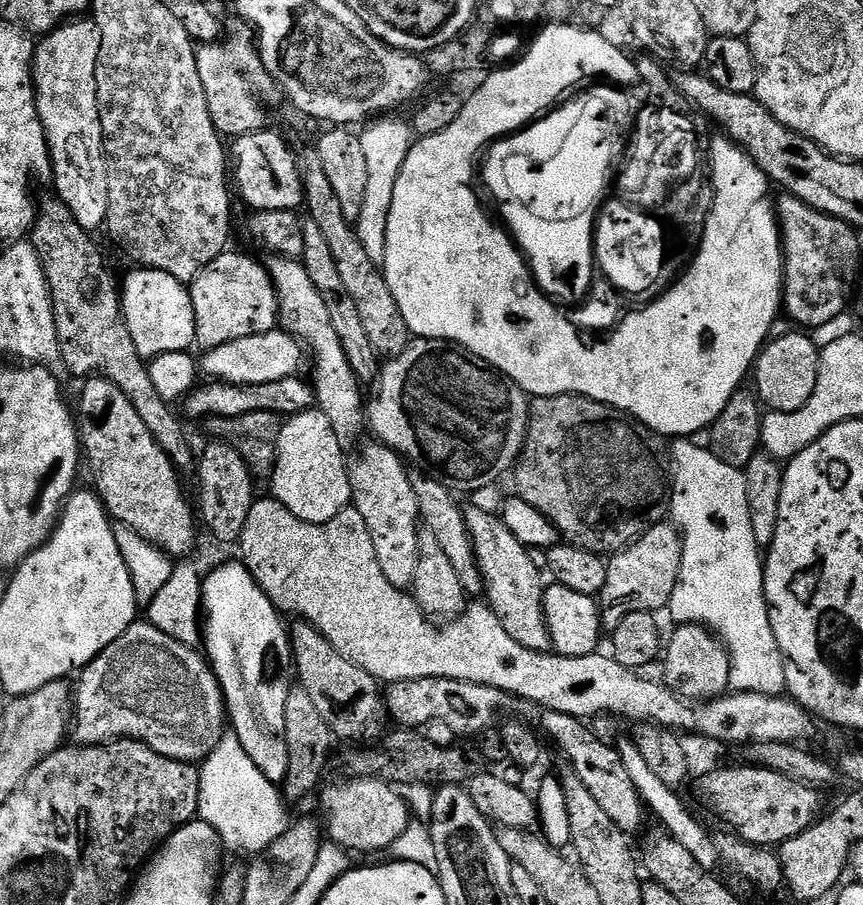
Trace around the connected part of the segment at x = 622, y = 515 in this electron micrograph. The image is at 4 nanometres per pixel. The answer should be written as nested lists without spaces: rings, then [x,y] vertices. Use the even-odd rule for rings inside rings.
[[[538,396],[528,405],[528,429],[524,435],[524,446],[520,450],[520,455],[514,465],[516,472],[515,495],[521,496],[534,510],[546,514],[546,518],[560,531],[561,537],[567,543],[582,550],[599,552],[601,554],[615,554],[633,544],[639,536],[646,534],[655,524],[661,523],[669,511],[670,496],[670,452],[668,456],[669,441],[650,431],[645,424],[640,424],[632,417],[619,412],[611,404],[599,404],[596,400],[591,400],[585,396]]]

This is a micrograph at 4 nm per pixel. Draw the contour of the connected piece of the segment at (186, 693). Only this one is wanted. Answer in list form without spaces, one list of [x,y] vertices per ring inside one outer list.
[[[132,623],[84,667],[80,681],[75,681],[75,743],[87,746],[121,738],[141,740],[159,756],[203,762],[226,735],[226,709],[212,665],[196,651],[193,645],[162,634],[152,624]]]

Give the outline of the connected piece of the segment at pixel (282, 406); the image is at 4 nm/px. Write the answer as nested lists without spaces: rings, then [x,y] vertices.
[[[299,375],[280,378],[278,381],[265,382],[262,385],[232,385],[221,382],[208,382],[203,386],[197,386],[188,393],[183,401],[183,415],[200,416],[199,418],[211,418],[214,416],[237,416],[238,414],[250,414],[251,412],[273,412],[281,418],[297,416],[303,412],[313,411],[317,407],[315,391],[307,379],[300,380]]]

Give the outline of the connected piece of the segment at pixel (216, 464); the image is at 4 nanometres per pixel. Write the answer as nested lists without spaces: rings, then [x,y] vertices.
[[[208,442],[204,448],[204,453],[199,453],[198,468],[200,464],[200,508],[198,504],[198,512],[202,517],[202,524],[212,531],[212,536],[216,540],[221,540],[224,544],[235,545],[239,541],[242,530],[246,526],[246,517],[250,515],[250,506],[254,503],[254,495],[252,496],[252,488],[254,489],[254,481],[248,472],[246,462],[242,462],[242,458],[238,454],[238,450],[234,450],[229,444],[221,444],[219,442]]]

